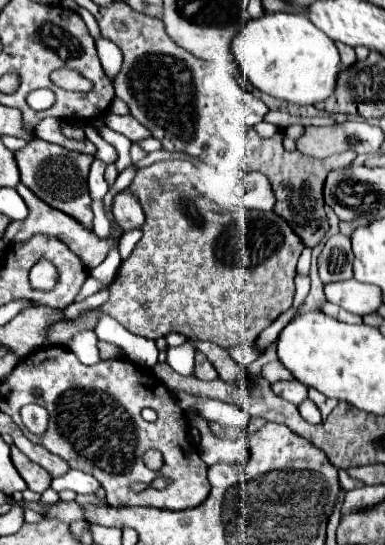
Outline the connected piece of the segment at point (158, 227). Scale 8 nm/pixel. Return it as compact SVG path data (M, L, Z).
M174 159L174 161L158 161L158 163L152 163L148 165L146 169L138 169L132 185L130 185L130 191L136 193L136 197L140 199L142 207L144 207L144 215L146 215L146 221L144 221L144 235L142 239L136 243L134 251L130 253L130 257L122 263L122 269L116 277L116 281L112 283L110 287L110 297L108 301L102 305L102 313L114 317L124 329L128 329L130 333L136 333L136 329L168 329L168 331L176 331L176 333L182 333L186 337L196 337L196 339L208 339L216 345L246 345L246 347L252 347L256 349L258 353L264 353L266 349L258 347L256 341L260 337L260 333L272 325L272 321L284 313L286 309L292 307L292 301L294 301L294 275L296 275L296 263L298 263L298 257L304 249L300 237L296 237L296 233L292 231L292 227L280 217L276 215L274 211L260 211L260 209L254 209L254 211L246 211L242 217L236 217L232 213L214 213L210 211L210 203L198 193L198 185L200 185L200 175L198 175L198 169L190 163L190 161L182 161L182 159Z

